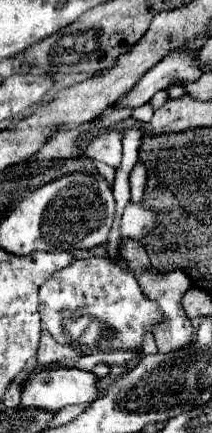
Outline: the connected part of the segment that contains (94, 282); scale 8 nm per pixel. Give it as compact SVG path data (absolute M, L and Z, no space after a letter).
M91 257L83 261L73 261L71 265L55 271L51 279L47 279L39 289L39 313L43 327L53 335L55 341L63 345L71 345L75 349L99 349L99 351L127 351L141 349L143 337L153 333L157 325L163 325L163 311L155 301L147 299L137 283L137 279L129 273L113 265L105 257Z

